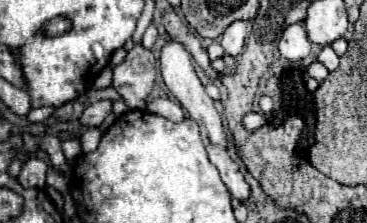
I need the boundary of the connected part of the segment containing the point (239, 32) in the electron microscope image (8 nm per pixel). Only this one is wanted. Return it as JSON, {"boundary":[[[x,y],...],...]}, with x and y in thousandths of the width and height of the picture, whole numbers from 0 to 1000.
{"boundary":[[[643,90],[621,117],[621,135],[605,152],[605,179],[599,179],[599,197],[610,215],[610,242],[643,260],[659,233],[670,135],[676,135],[676,108],[659,99],[659,90]]]}

